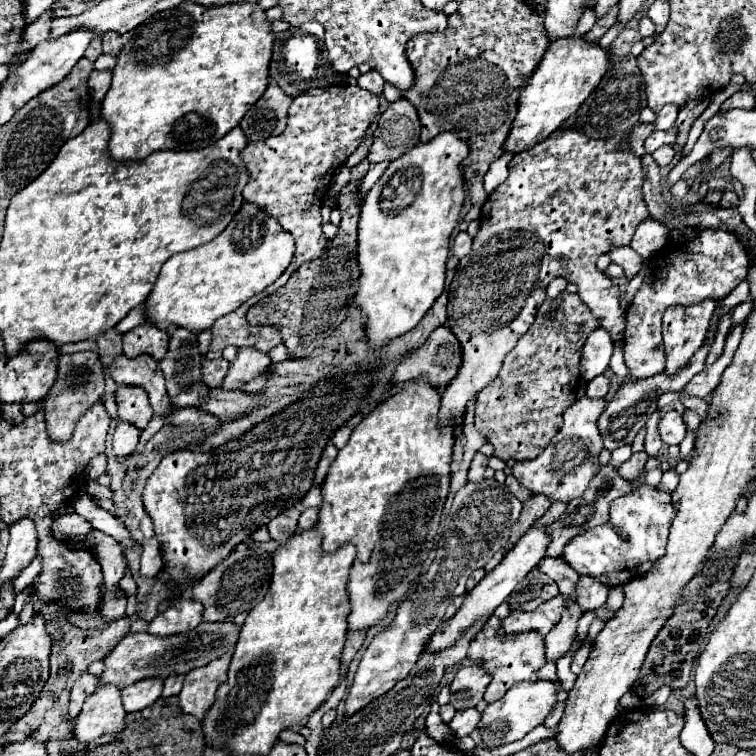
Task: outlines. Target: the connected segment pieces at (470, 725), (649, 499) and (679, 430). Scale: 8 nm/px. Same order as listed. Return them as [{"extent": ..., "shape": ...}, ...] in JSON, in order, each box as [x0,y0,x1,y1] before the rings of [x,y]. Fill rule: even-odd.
[{"extent":[448,709,480,737],"shape":[[[464,709],[464,711],[458,711],[454,715],[454,719],[448,723],[448,727],[458,737],[466,737],[466,735],[470,735],[476,729],[478,721],[480,721],[480,713],[476,709]]]},{"extent":[562,485,676,587],"shape":[[[640,485],[628,495],[614,499],[608,521],[570,539],[562,551],[562,559],[580,575],[590,575],[606,587],[628,583],[640,565],[654,563],[666,551],[668,527],[676,517],[676,507],[668,499],[670,493],[650,485]]]},{"extent":[658,411,686,445],"shape":[[[676,411],[664,413],[660,419],[660,425],[658,425],[658,431],[660,431],[660,437],[666,445],[678,445],[686,433],[686,425],[684,425],[682,415]]]}]

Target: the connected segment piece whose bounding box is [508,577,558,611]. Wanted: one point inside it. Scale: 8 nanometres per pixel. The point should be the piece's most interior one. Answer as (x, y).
(527, 599)

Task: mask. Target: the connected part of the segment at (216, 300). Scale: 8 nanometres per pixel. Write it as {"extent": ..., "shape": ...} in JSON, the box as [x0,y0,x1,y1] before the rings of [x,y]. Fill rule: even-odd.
{"extent":[146,201,292,333],"shape":[[[244,201],[216,239],[186,253],[176,253],[162,265],[158,281],[146,299],[146,317],[160,329],[170,325],[198,333],[210,329],[216,319],[238,309],[246,299],[274,283],[288,267],[292,251],[292,235],[264,207]]]}

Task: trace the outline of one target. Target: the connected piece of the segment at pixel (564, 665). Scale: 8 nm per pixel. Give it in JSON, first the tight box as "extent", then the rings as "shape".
{"extent":[556,656,577,692],"shape":[[[564,656],[556,661],[557,675],[561,680],[562,688],[567,692],[572,689],[577,678],[571,671],[571,661],[571,656]]]}

